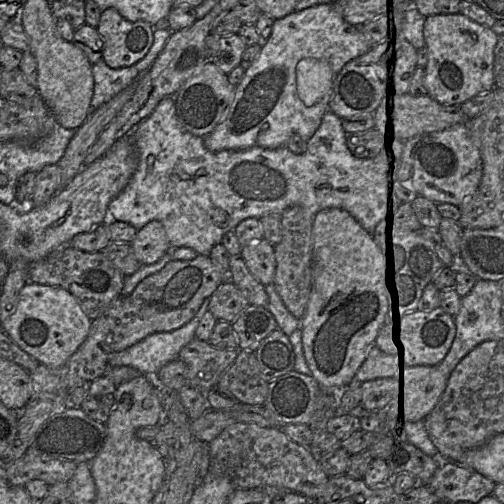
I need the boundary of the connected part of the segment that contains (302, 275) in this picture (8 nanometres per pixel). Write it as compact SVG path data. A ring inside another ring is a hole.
M297 206L287 208L279 216L281 239L273 247L274 266L271 285L280 297L287 312L299 320L310 293L310 260L312 237L310 220Z

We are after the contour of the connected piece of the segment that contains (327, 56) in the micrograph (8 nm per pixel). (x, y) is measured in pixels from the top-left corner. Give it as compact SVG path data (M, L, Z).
M318 4L306 8L301 11L294 11L289 15L274 20L272 31L267 40L260 39L261 51L257 59L252 65L245 70L242 80L235 86L235 94L232 103L227 108L227 112L215 127L215 129L203 138L205 147L212 152L218 152L222 150L246 150L252 147L260 147L264 149L275 149L283 147L291 139L305 140L311 132L314 130L318 118L323 111L323 99L330 88L330 82L334 74L348 61L359 56L371 46L368 44L360 34L356 27L348 25L342 17L335 10L333 4Z

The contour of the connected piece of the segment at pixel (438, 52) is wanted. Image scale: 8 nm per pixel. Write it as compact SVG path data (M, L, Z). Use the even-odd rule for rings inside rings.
M463 13L428 16L425 23L425 40L429 50L428 95L446 105L461 105L496 87L494 50L498 39L492 28L477 23Z

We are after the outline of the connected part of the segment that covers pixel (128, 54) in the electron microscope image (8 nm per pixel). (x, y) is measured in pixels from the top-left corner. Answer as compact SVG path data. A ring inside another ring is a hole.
M113 8L101 12L96 29L103 42L101 58L110 68L134 65L144 58L154 41L151 24L129 21Z

